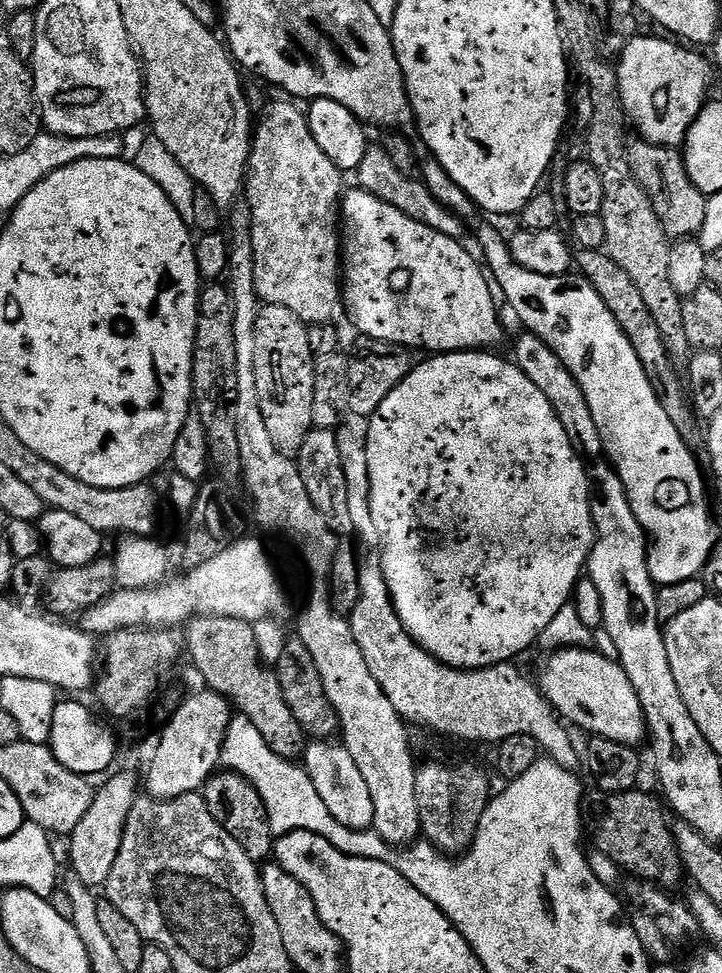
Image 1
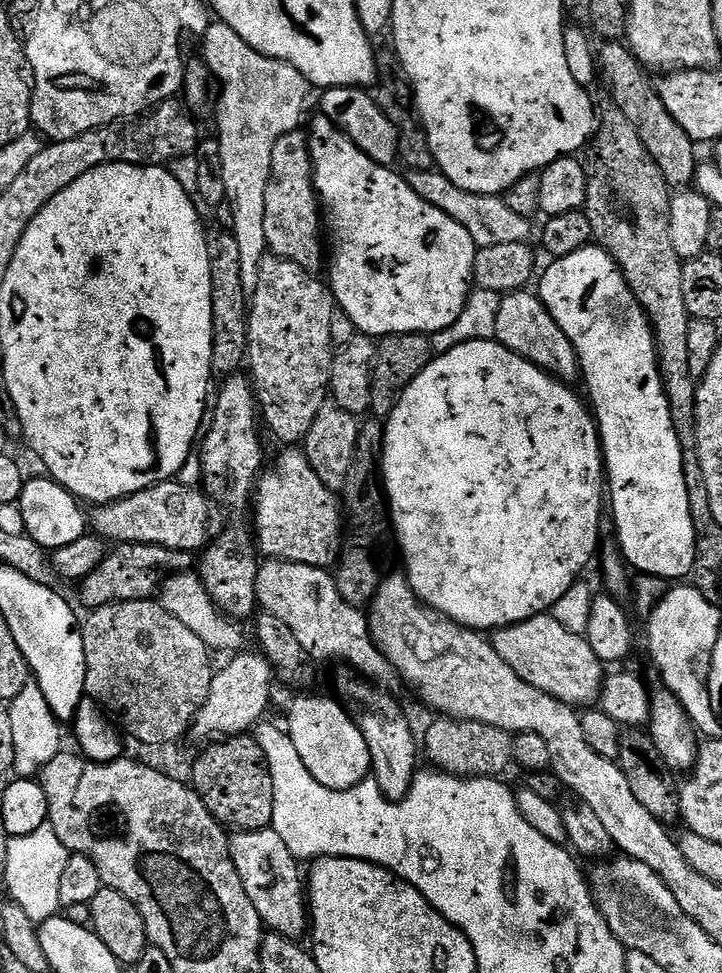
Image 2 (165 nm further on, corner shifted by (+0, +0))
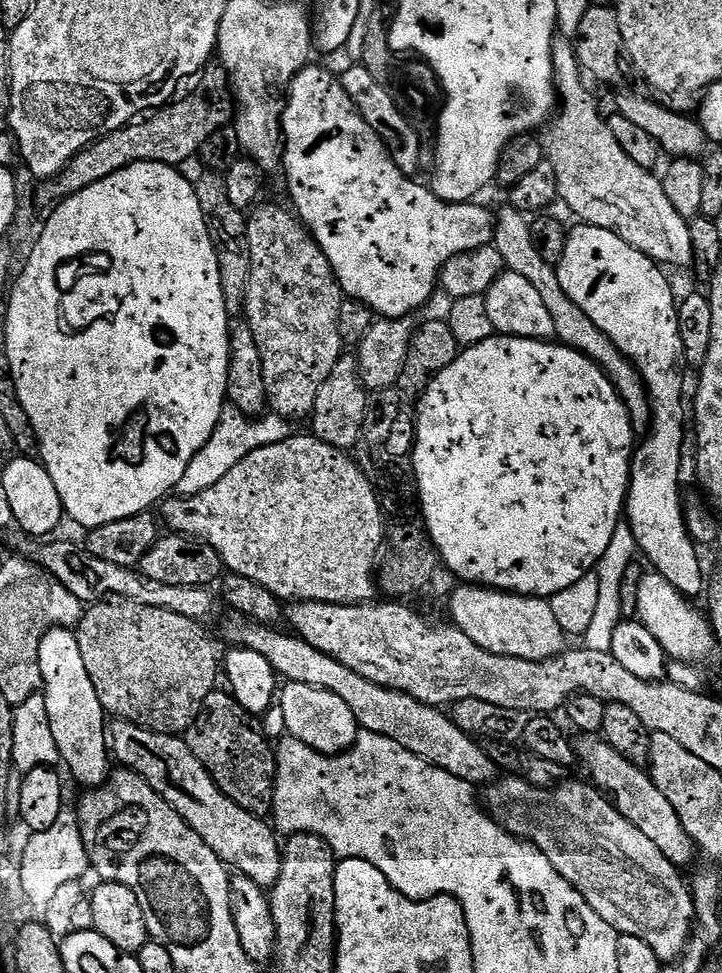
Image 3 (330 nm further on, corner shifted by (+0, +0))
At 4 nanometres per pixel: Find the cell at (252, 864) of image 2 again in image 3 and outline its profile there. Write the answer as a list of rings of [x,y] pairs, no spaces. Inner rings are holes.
[[[116,720],[114,726],[117,728],[116,737],[111,737],[110,744],[115,759],[117,756],[125,769],[146,778],[152,789],[170,802],[174,811],[196,831],[206,846],[210,846],[210,850],[214,850],[214,854],[218,854],[225,865],[233,869],[236,867],[239,875],[250,878],[250,882],[258,882],[258,886],[265,890],[271,890],[280,883],[284,875],[284,857],[281,841],[276,841],[277,833],[273,825],[267,819],[242,810],[242,806],[226,798],[206,766],[202,766],[202,762],[198,762],[190,750],[187,739],[152,732],[148,728],[129,724],[126,720]]]

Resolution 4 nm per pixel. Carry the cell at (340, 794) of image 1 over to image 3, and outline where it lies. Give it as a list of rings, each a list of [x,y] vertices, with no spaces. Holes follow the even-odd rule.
[[[285,683],[278,696],[278,706],[284,715],[287,735],[306,742],[306,746],[315,752],[339,756],[357,743],[358,725],[355,716],[346,702],[332,692],[305,684]]]

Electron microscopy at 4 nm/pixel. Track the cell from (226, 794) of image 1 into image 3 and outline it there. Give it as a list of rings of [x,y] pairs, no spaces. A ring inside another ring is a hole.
[[[213,690],[206,698],[196,723],[188,729],[190,750],[206,766],[220,792],[226,794],[242,810],[264,818],[272,811],[276,793],[276,753],[273,741],[257,717],[242,710],[227,690]]]

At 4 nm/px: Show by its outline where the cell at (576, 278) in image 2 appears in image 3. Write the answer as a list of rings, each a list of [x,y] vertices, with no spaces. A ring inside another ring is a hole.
[[[580,222],[576,229],[568,232],[566,250],[559,264],[555,265],[558,282],[562,282],[562,290],[573,300],[618,346],[622,355],[631,362],[632,367],[640,372],[645,386],[648,388],[648,399],[652,402],[652,427],[648,435],[643,437],[644,444],[635,449],[632,458],[632,477],[628,480],[628,498],[626,501],[626,520],[632,526],[637,549],[649,560],[651,567],[664,576],[681,592],[683,596],[696,598],[706,588],[706,576],[700,573],[700,556],[698,545],[688,534],[688,523],[684,520],[685,501],[680,500],[680,463],[684,460],[684,351],[682,338],[678,330],[678,296],[672,293],[672,284],[664,277],[665,269],[646,254],[634,250],[618,234],[610,234],[610,230],[602,230],[598,226]]]

